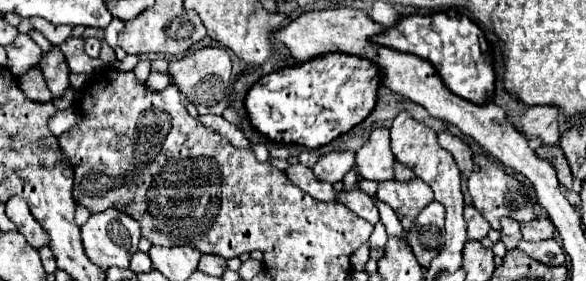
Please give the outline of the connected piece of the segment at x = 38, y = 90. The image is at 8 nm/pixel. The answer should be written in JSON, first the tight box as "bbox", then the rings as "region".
{"bbox":[19,67,53,103],"region":[[[39,67],[35,69],[29,69],[21,79],[19,79],[19,85],[23,89],[23,93],[33,99],[33,101],[39,101],[39,103],[47,103],[53,99],[51,91],[47,89],[45,81],[43,81],[43,73],[39,71]]]}

